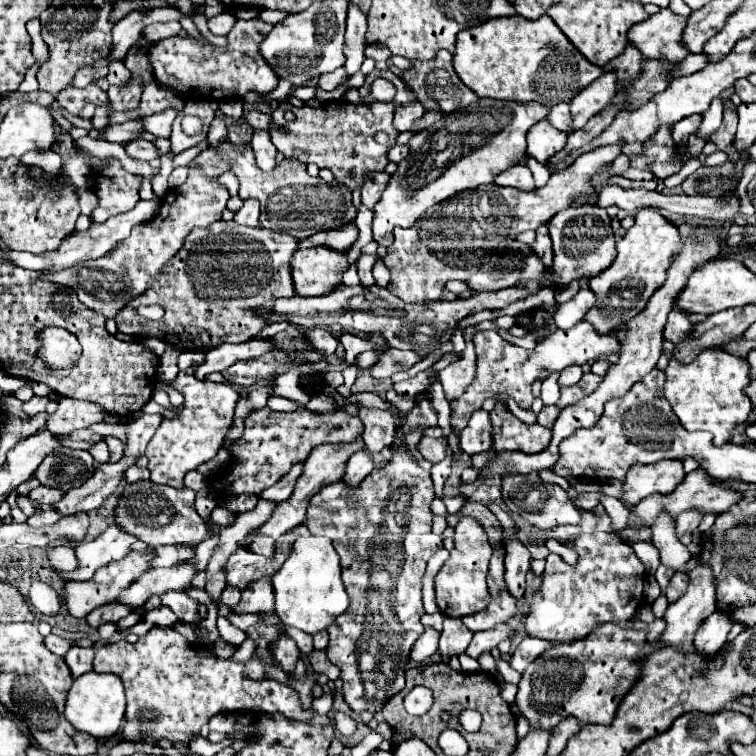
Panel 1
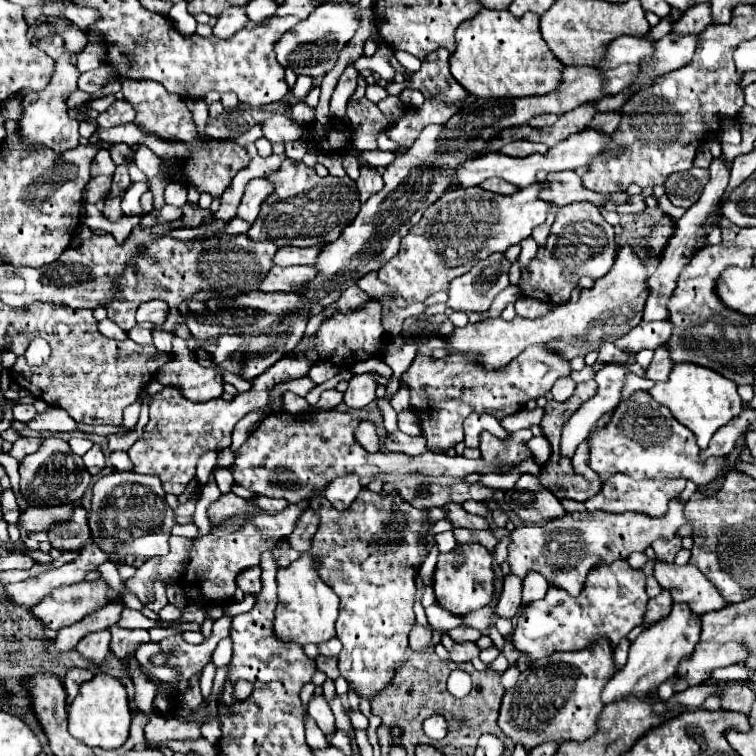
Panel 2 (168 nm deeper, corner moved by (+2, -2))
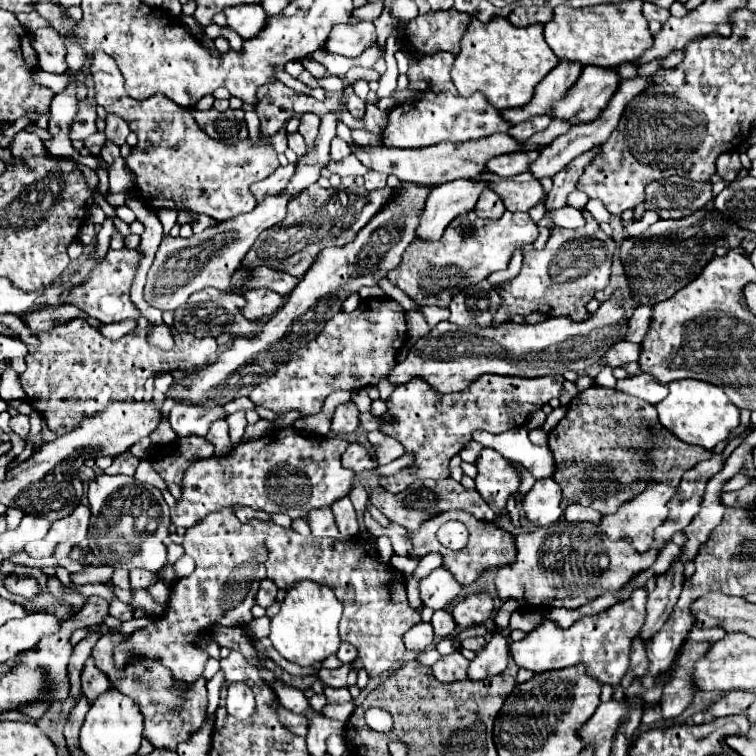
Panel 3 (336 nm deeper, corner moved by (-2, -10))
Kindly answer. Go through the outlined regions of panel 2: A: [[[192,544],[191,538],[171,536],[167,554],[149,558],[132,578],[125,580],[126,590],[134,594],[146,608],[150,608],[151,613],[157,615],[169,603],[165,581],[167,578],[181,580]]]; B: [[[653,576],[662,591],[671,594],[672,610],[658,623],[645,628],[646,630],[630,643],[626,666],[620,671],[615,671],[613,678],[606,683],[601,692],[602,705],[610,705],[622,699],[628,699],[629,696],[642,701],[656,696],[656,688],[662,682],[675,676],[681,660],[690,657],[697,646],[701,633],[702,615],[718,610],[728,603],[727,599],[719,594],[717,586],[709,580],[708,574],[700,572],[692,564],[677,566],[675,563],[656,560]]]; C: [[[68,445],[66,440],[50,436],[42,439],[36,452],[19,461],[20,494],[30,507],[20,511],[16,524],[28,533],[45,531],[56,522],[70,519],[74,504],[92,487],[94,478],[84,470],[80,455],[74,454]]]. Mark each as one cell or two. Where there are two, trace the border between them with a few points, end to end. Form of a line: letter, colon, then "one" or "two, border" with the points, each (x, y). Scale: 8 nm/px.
A: one
B: two, border (673, 603), (684, 603), (693, 613), (700, 617)
C: two, border (73, 504), (71, 502), (46, 507), (30, 506)

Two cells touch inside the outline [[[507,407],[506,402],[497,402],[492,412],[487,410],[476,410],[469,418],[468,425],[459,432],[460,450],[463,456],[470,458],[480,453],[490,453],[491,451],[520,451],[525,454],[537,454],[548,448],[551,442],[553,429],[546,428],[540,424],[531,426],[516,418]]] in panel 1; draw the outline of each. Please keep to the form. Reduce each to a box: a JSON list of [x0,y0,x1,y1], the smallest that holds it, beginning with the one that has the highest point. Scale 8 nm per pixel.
[[489,402,553,454],[459,410,493,458]]

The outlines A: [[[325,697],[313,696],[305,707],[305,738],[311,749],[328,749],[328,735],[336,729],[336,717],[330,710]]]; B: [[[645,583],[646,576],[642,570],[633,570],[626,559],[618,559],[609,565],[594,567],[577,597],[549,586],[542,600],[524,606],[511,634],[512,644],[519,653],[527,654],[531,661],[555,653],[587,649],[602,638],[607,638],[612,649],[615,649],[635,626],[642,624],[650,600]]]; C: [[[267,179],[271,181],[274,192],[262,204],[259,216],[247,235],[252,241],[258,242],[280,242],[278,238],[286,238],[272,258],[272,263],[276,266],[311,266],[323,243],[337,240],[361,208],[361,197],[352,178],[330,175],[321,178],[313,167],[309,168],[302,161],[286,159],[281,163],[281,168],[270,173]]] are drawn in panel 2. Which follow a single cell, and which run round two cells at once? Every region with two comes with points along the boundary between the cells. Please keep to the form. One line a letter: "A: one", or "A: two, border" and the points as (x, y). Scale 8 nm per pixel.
A: two, border (305, 711), (316, 723), (325, 736)
B: one
C: two, border (284, 243), (298, 247), (308, 247), (319, 242), (322, 243)

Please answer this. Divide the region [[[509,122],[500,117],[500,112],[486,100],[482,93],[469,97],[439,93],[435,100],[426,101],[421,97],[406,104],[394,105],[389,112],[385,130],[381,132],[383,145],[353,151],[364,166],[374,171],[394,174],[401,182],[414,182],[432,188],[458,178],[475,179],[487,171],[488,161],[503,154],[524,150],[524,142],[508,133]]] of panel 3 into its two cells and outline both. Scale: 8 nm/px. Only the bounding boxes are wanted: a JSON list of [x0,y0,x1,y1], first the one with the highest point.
[[381,93,510,148],[353,133,524,188]]

